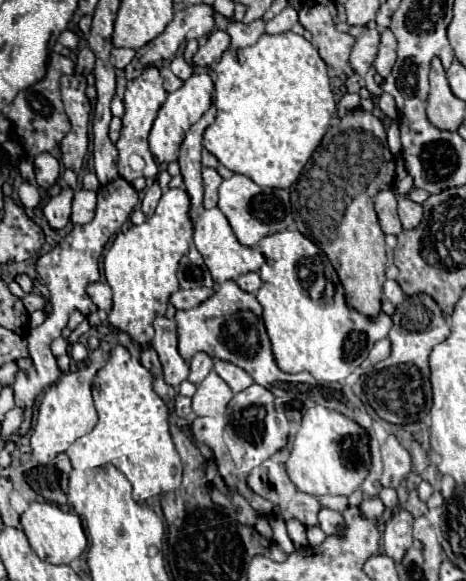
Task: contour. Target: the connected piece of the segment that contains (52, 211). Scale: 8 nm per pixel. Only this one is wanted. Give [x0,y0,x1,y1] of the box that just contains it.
[44,187,72,229]

